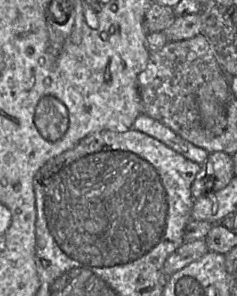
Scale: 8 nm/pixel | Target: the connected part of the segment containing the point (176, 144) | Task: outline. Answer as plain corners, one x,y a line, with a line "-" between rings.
140,114
135,119
132,128
156,138
185,158
200,165
209,155
205,149
186,141
173,130
146,114

